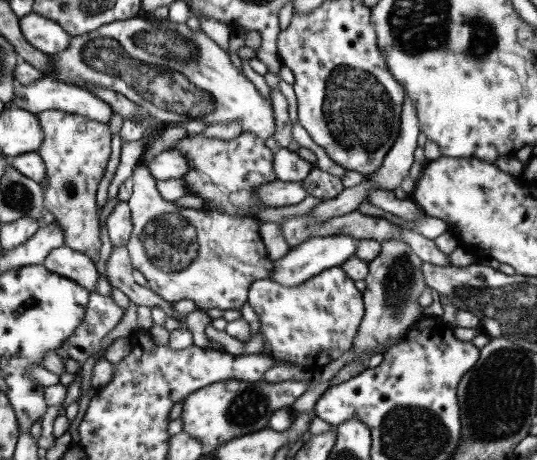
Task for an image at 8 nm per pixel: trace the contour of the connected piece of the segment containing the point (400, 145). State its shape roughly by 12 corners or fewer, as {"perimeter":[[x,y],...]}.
{"perimeter":[[404,95],[399,129],[369,176],[394,191],[408,173],[420,133],[414,102]]}

